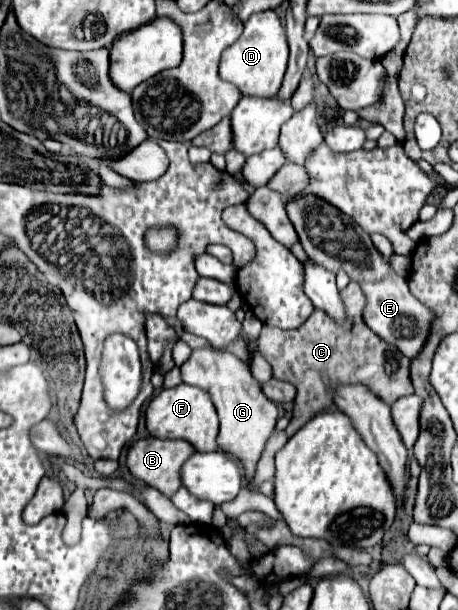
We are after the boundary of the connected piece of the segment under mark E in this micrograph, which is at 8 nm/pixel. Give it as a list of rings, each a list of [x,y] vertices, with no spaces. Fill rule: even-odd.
[[[316,196],[290,200],[286,210],[304,252],[330,272],[346,270],[350,280],[360,284],[362,292],[368,298],[364,312],[366,324],[378,336],[382,336],[384,342],[396,346],[404,356],[414,358],[422,350],[434,314],[424,304],[414,300],[406,280],[398,276],[390,268],[388,260],[374,248],[370,234],[362,232],[362,228],[358,228],[358,224],[354,224],[350,216],[338,212],[338,208],[326,204],[324,200],[318,200]]]

